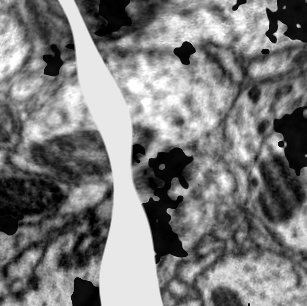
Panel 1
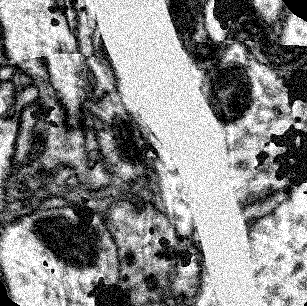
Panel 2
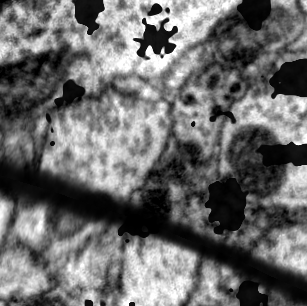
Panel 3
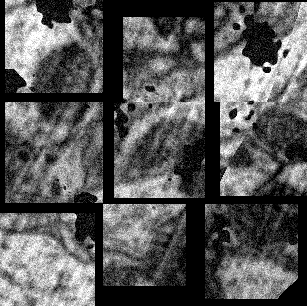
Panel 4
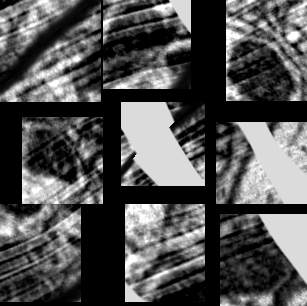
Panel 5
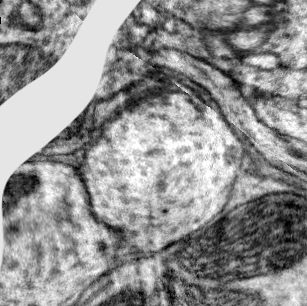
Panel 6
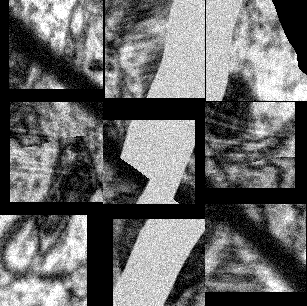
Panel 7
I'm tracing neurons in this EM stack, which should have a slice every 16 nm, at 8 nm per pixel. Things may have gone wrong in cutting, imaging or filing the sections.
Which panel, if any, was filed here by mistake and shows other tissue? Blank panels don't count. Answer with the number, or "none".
6

